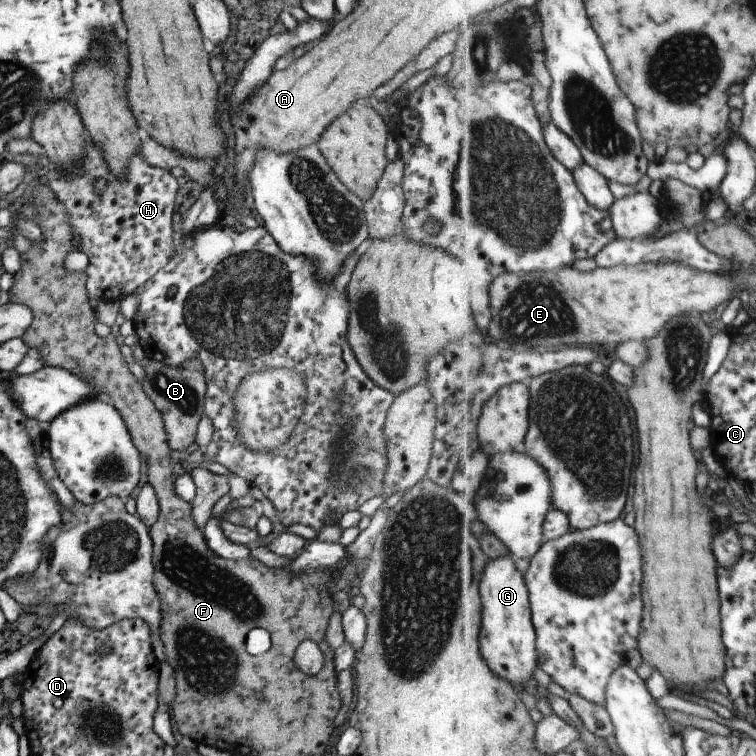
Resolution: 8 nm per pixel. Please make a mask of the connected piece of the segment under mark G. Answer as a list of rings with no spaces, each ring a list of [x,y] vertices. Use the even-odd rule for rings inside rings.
[[[514,557],[488,561],[484,580],[481,581],[484,603],[483,632],[480,634],[481,656],[489,668],[512,684],[525,682],[537,668],[537,632],[533,624],[532,602],[528,583],[515,566]]]

